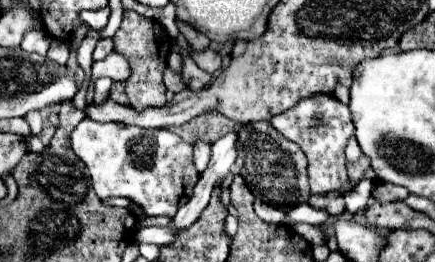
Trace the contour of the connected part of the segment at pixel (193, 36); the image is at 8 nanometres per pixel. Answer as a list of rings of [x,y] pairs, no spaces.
[[[178,23],[180,33],[186,37],[190,51],[204,51],[210,45],[210,39],[206,35],[200,35],[194,27],[188,27],[188,23]]]

